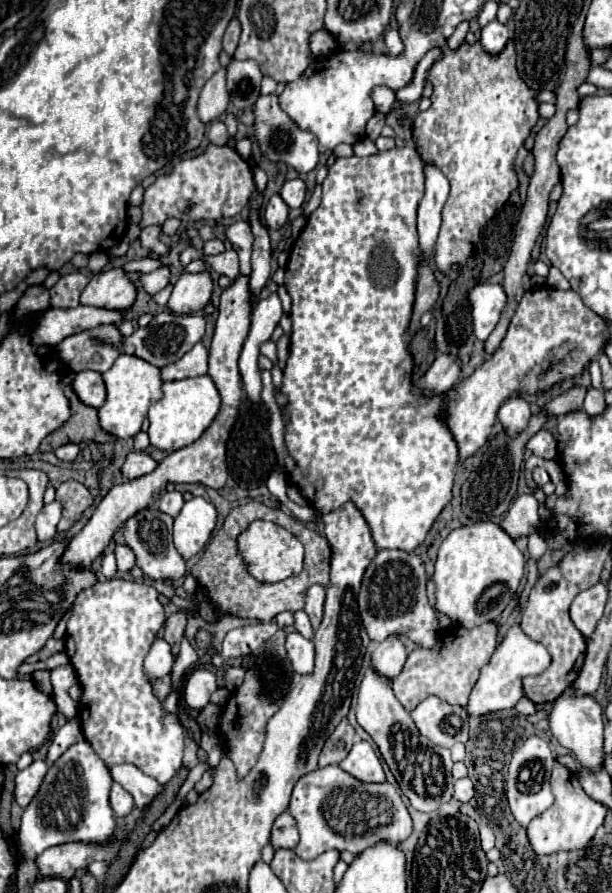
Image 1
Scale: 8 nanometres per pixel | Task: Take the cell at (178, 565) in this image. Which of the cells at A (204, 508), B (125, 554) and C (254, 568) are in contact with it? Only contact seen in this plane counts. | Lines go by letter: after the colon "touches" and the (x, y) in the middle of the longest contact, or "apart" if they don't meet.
A: touches (174, 544)
B: touches (133, 553)
C: apart

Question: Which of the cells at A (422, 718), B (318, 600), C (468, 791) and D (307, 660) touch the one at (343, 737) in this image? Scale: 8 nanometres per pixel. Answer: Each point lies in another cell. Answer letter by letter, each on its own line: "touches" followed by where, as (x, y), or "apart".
A: apart
B: apart
C: apart
D: apart

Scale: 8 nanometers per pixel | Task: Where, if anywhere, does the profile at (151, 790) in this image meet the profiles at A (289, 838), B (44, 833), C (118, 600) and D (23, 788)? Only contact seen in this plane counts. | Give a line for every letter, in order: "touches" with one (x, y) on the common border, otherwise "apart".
A: apart
B: touches (110, 773)
C: touches (141, 770)
D: apart

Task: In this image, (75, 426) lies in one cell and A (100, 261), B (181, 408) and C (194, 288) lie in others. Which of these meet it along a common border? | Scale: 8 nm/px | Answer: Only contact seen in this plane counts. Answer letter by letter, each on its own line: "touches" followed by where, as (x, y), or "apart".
A: apart
B: apart
C: apart

